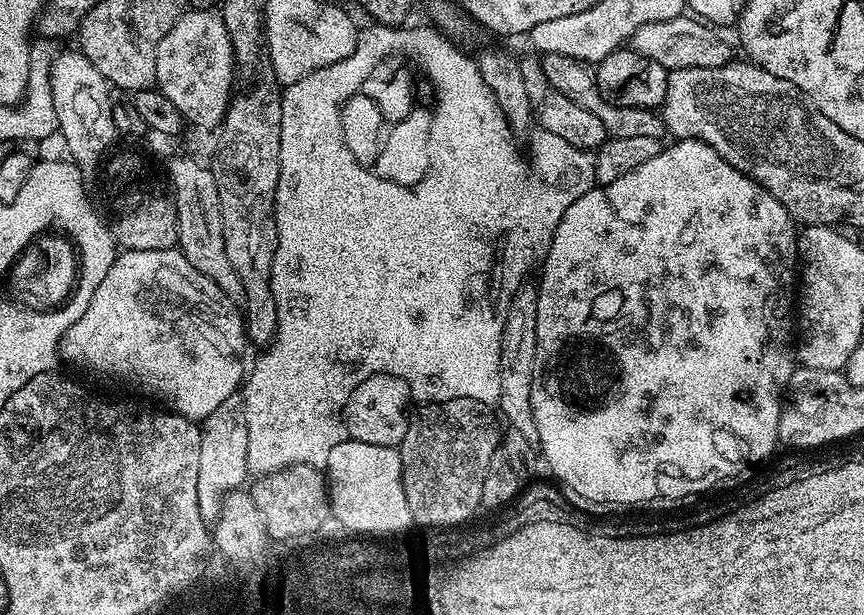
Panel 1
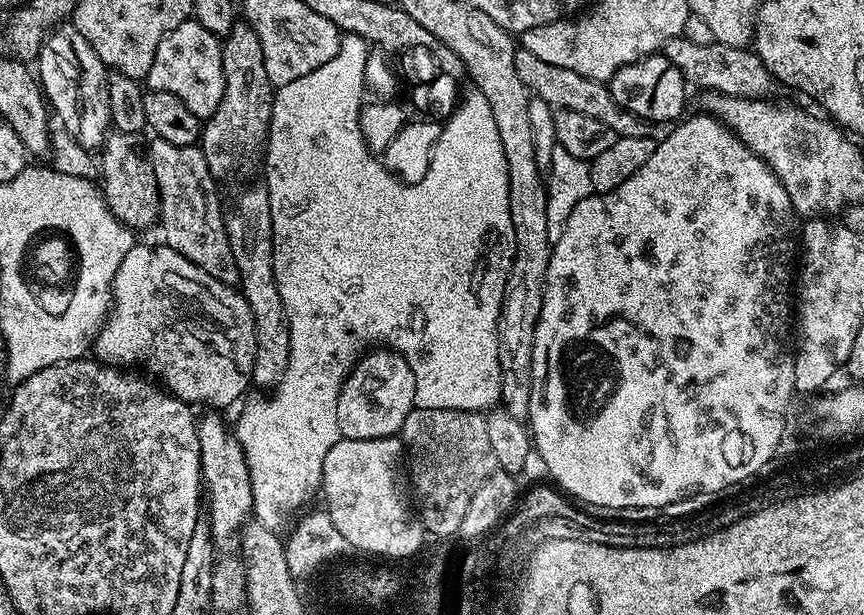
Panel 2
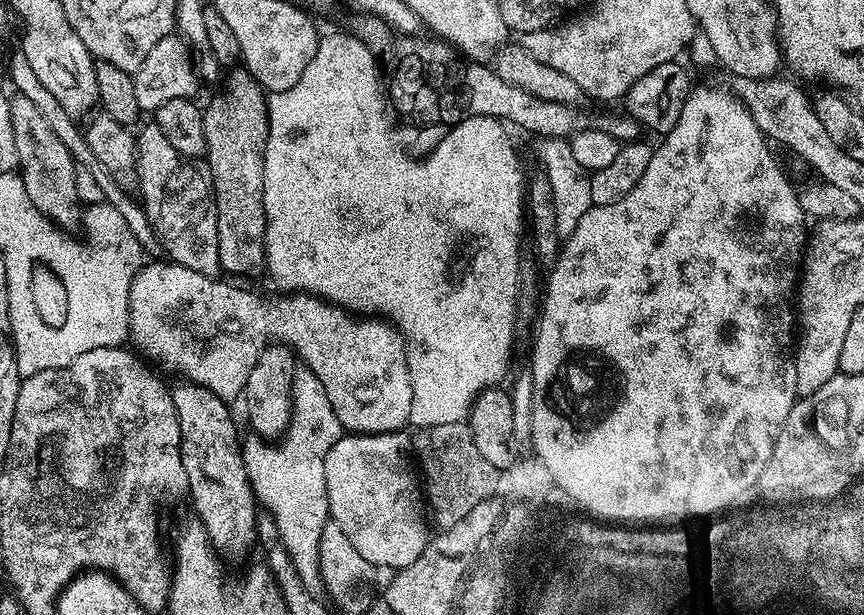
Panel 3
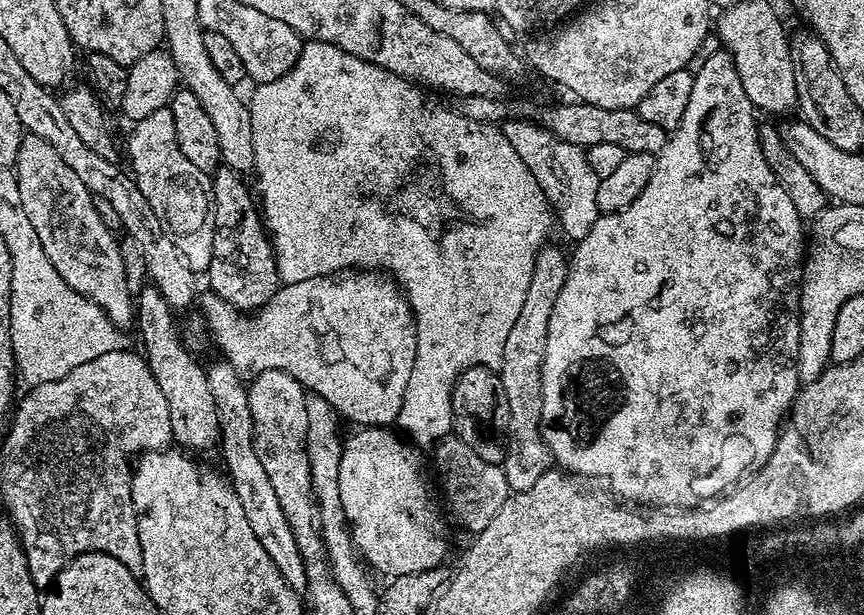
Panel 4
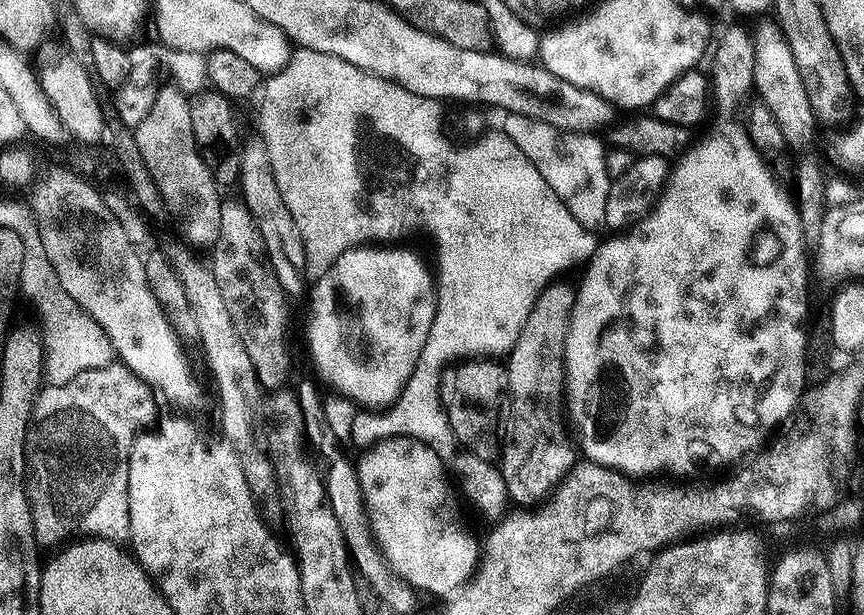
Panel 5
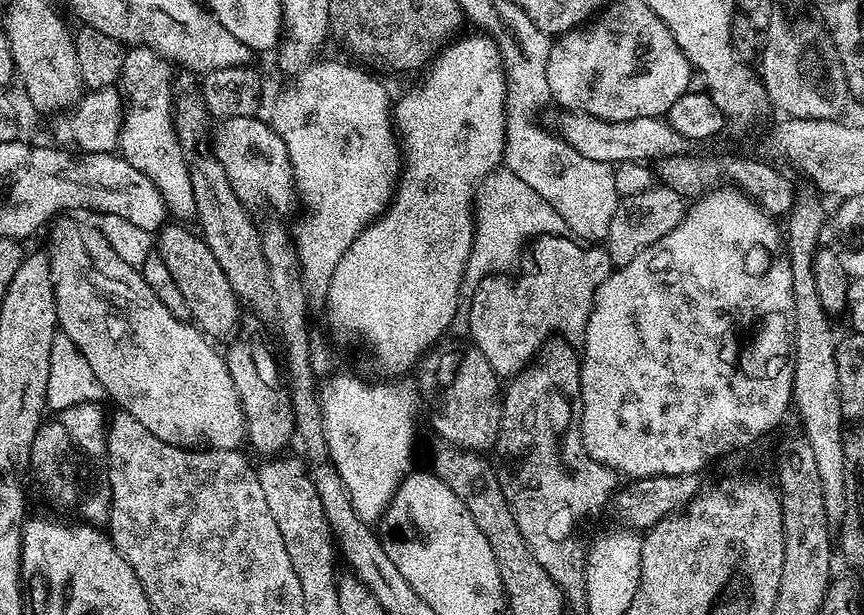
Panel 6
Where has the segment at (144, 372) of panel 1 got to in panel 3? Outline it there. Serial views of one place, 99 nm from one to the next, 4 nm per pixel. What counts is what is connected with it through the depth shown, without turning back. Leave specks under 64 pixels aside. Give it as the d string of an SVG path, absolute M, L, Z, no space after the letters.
M163 263L148 264L145 268L143 265L132 277L128 295L128 335L131 343L136 343L135 351L149 361L157 360L173 368L187 383L202 386L218 394L218 398L232 402L235 396L243 393L250 370L254 370L262 350L270 343L268 316L260 312L264 304L254 293L227 284L232 283L227 279L198 274L198 270L190 270L181 264Z

